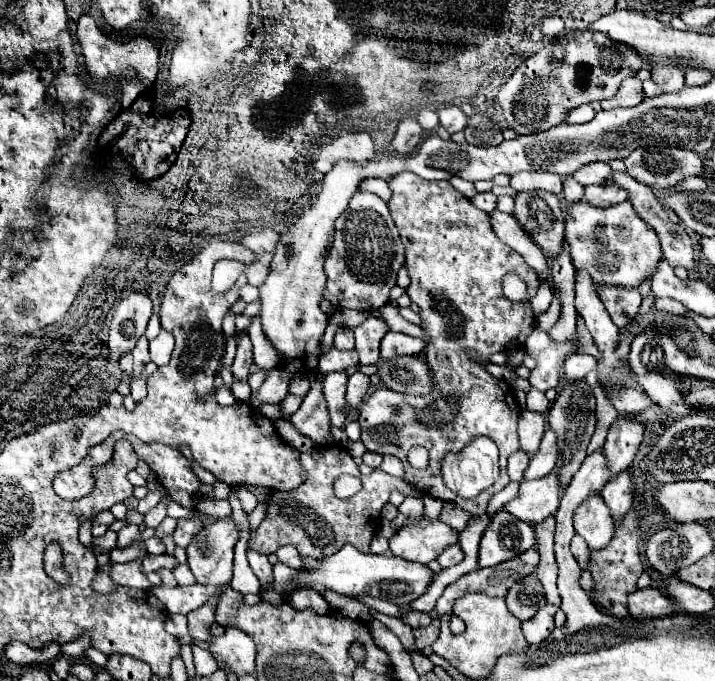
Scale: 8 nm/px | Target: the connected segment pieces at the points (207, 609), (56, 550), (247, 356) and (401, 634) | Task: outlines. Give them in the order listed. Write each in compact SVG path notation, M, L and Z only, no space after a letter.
M214 592L206 604L202 604L200 608L188 612L188 628L190 628L190 636L192 640L204 640L204 642L212 642L212 634L210 634L210 626L214 622L214 614L216 614L216 606L220 600L222 592Z
M50 544L50 546L46 548L46 554L44 554L44 570L46 570L48 576L52 576L56 582L68 584L68 574L66 574L64 568L62 568L62 552L60 552L60 546Z
M242 332L238 334L238 350L236 350L236 358L232 364L232 374L234 378L248 380L250 368L252 368L252 340L248 332Z
M372 610L372 615L375 619L380 620L382 624L386 624L400 638L400 642L404 644L404 648L408 652L414 652L416 650L416 642L414 642L414 634L412 634L412 628L410 626L404 626L404 622L398 622L398 618L392 618L392 616L384 615L375 610Z

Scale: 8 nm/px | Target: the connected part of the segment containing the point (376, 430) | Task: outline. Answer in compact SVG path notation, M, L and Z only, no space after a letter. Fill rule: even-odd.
M404 172L390 178L388 186L392 190L388 206L406 248L406 268L412 280L406 294L420 306L422 330L436 330L428 334L430 340L424 348L432 372L432 390L424 396L400 394L390 388L378 388L368 394L360 406L360 440L370 452L398 456L406 468L406 482L416 490L424 490L432 498L456 502L464 510L482 516L490 498L510 482L506 460L520 448L516 432L520 408L512 386L490 376L466 352L478 352L486 364L492 354L504 352L504 348L522 348L534 328L532 308L528 300L510 302L502 294L502 280L506 274L520 276L528 286L528 298L536 294L540 280L518 252L494 236L488 214L472 206L450 182L428 182L412 172ZM478 436L494 440L500 448L500 478L480 496L466 500L444 484L442 458L450 452L460 452ZM412 446L424 446L430 452L430 464L424 470L416 470L408 462L406 456Z

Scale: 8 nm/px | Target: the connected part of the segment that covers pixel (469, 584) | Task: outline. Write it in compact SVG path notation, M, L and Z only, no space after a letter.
M532 548L532 550L526 550L524 554L520 554L512 560L506 560L502 564L474 570L462 578L458 578L454 584L450 584L444 590L444 594L438 598L434 612L438 616L450 614L454 600L462 598L462 594L466 594L466 592L482 592L488 596L504 598L514 582L536 572L538 562L540 562L540 554L536 548Z

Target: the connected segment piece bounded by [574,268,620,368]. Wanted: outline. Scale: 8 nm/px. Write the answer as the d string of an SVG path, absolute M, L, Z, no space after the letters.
M580 268L576 270L576 310L582 316L586 328L590 330L602 358L604 358L604 368L612 368L620 362L620 358L614 354L616 352L616 334L620 334L620 328L612 322L608 312L604 310L604 304L600 302L594 282L590 274Z

